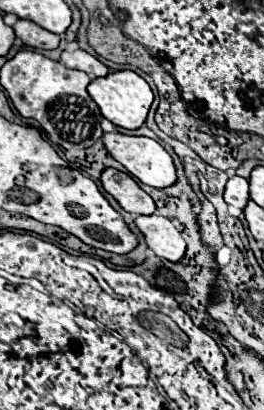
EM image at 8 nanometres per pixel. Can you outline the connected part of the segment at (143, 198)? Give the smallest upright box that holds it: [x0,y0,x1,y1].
[100,168,156,216]

